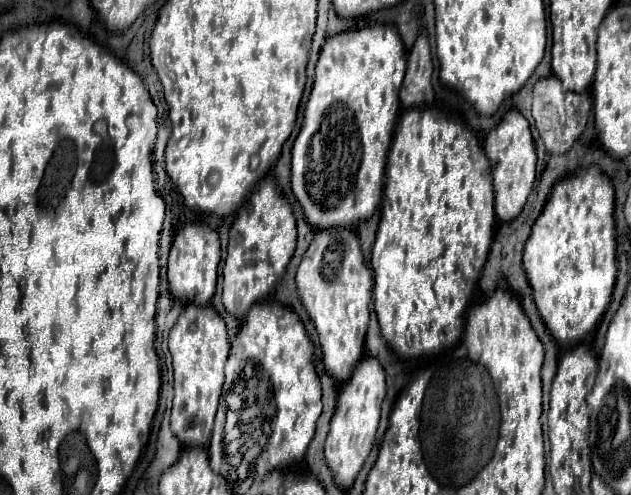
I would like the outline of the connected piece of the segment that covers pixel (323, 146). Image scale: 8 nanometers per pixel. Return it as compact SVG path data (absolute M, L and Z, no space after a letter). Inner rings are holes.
M367 25L325 41L315 67L315 85L305 109L303 127L293 143L291 185L311 227L355 227L367 221L381 203L387 153L399 117L399 89L405 77L407 51L395 27Z

